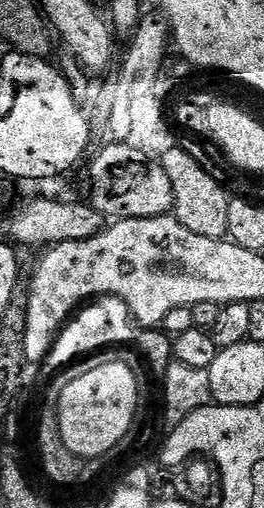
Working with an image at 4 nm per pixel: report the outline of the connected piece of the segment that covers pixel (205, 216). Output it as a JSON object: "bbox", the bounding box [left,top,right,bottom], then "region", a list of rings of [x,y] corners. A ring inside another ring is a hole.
{"bbox":[161,146,232,239],"region":[[[174,146],[169,149],[161,159],[161,163],[165,174],[169,174],[169,183],[173,186],[173,198],[175,199],[173,215],[175,219],[179,220],[181,226],[185,226],[193,234],[201,234],[201,238],[224,239],[229,230],[229,202],[232,197],[215,181],[214,174],[206,172],[202,162],[197,157],[190,156],[181,146]]]}

